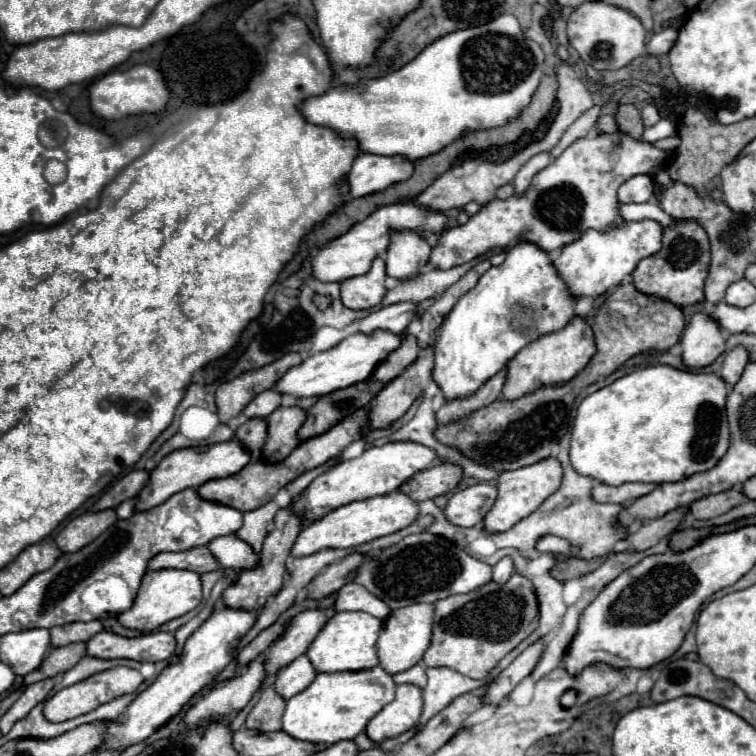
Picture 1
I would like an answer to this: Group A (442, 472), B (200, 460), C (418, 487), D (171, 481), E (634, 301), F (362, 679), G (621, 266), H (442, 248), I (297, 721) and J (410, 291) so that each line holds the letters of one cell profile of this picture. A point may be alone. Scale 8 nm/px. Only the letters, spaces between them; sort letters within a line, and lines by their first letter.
A C
B D
E
F I
G
H
J

